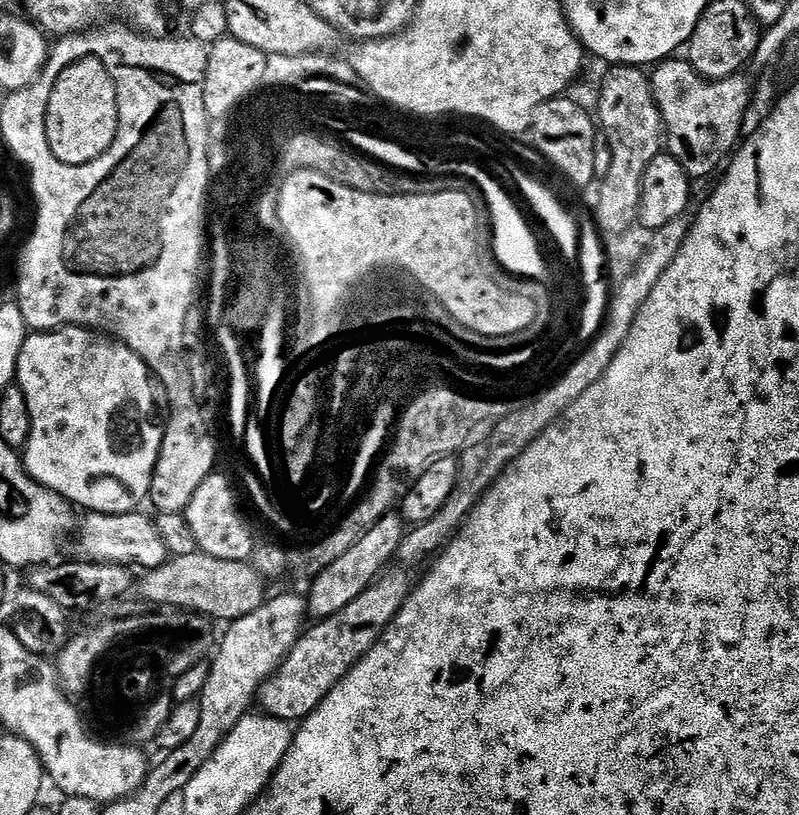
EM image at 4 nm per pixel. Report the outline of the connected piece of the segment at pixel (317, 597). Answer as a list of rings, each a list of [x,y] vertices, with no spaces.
[[[386,513],[380,518],[379,522],[365,530],[361,541],[344,552],[333,564],[323,567],[319,571],[320,576],[315,580],[311,594],[308,594],[310,614],[315,621],[332,617],[351,602],[344,594],[346,594],[346,586],[350,586],[350,580],[358,580],[358,578],[354,578],[353,573],[358,574],[362,570],[366,570],[368,576],[366,576],[365,583],[367,586],[373,584],[379,574],[391,563],[389,562],[390,558],[397,550],[401,549],[406,537],[404,527],[406,527],[405,521],[399,513]]]

